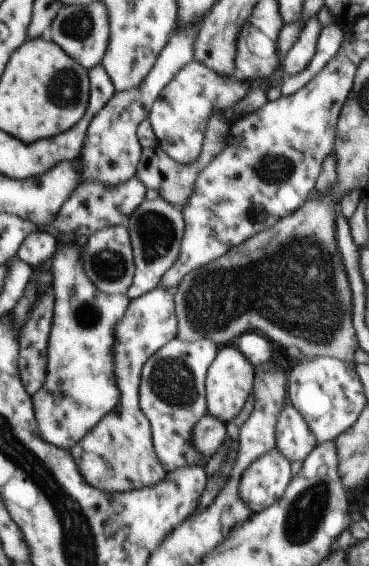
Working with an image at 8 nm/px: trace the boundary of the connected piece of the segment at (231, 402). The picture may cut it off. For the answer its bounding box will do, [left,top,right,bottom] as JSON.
[205,345,255,423]

